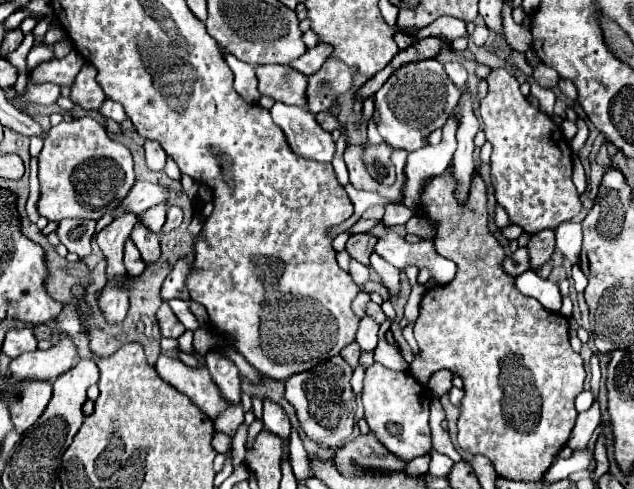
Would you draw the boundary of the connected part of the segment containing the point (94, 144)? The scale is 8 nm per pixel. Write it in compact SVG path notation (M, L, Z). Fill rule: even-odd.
M90 116L72 122L60 122L58 126L50 128L44 148L38 156L38 178L38 214L52 222L60 222L64 218L98 220L124 200L126 192L136 180L130 150L112 140L104 126Z

